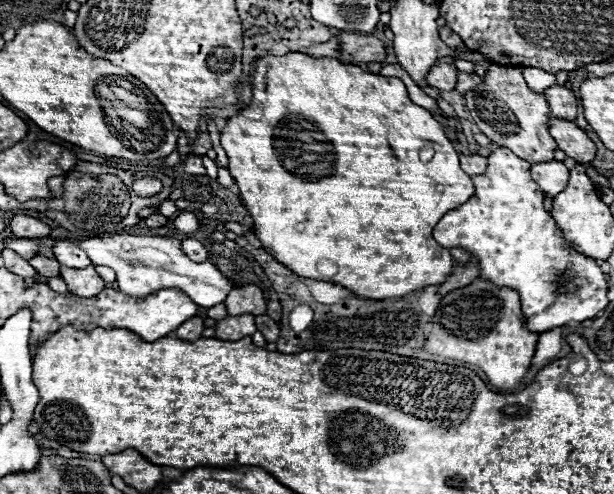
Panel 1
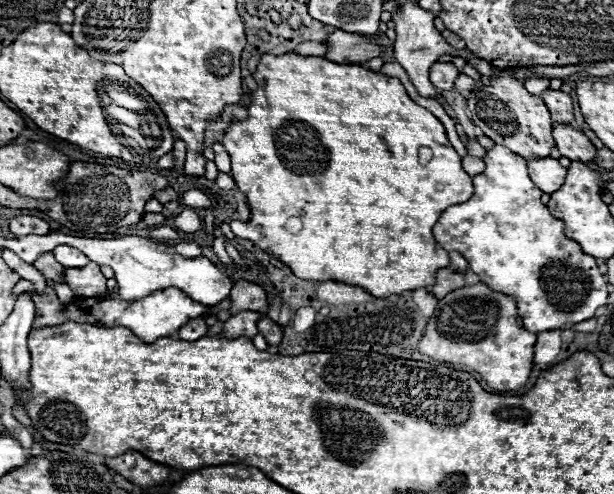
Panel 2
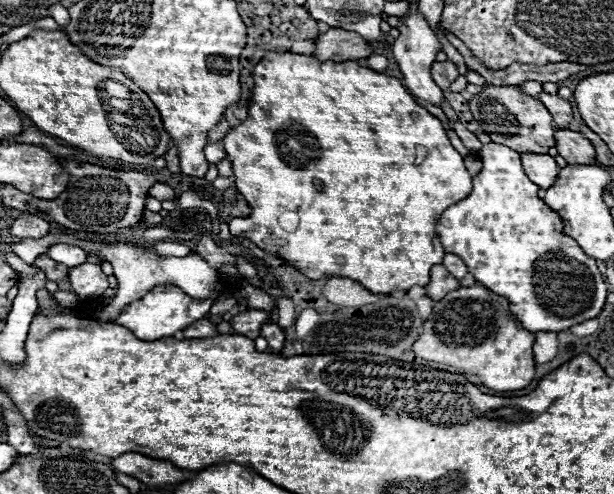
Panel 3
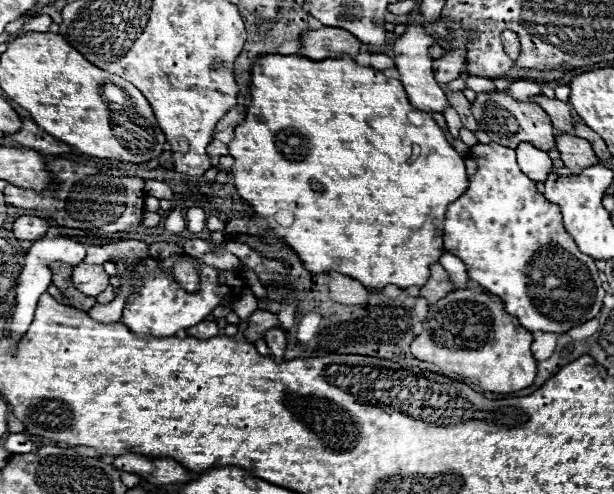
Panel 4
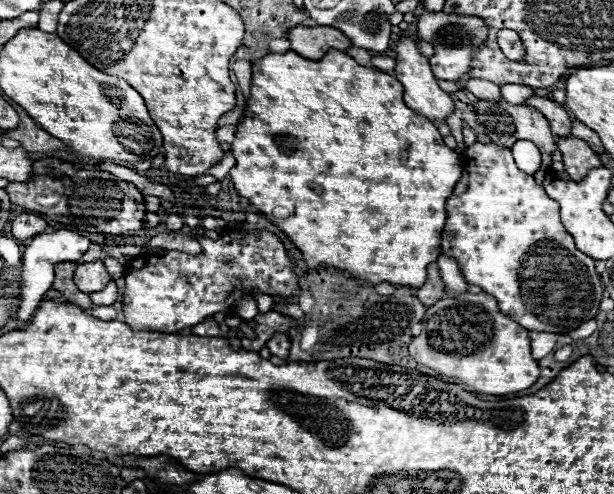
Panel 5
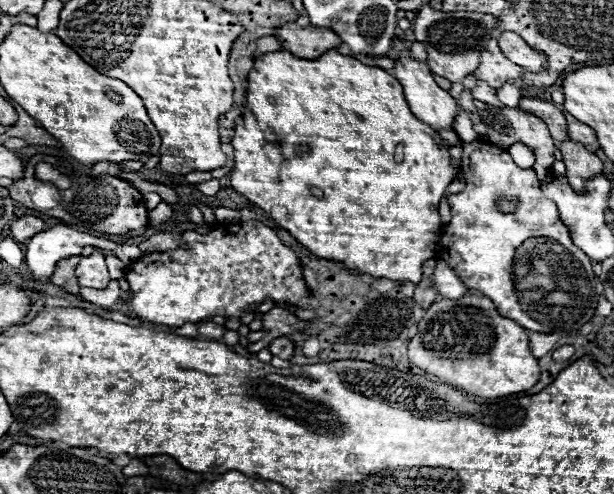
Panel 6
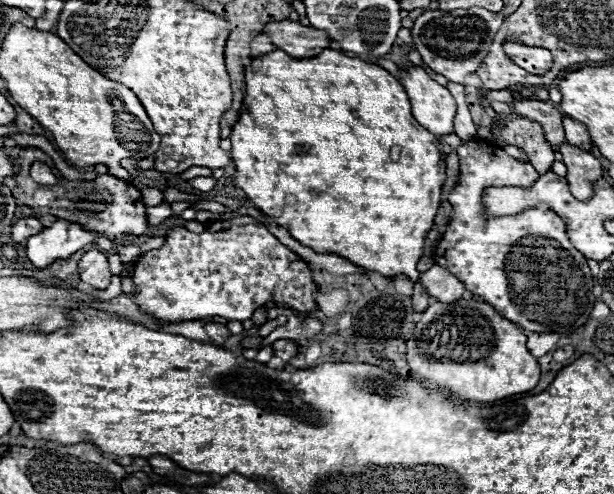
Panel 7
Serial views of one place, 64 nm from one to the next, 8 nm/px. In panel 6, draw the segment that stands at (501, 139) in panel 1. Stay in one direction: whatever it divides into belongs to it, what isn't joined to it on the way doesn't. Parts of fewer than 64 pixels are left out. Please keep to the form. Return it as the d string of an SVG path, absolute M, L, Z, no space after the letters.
M486 104L486 110L482 110L482 120L484 124L488 126L488 140L496 146L510 146L514 142L524 142L526 146L530 146L536 154L536 160L538 164L534 164L534 170L536 170L536 176L542 180L542 176L546 176L546 172L552 168L554 164L554 140L546 128L546 124L542 124L542 120L538 120L538 116L530 116L530 112L518 112L516 108L494 108L490 104Z

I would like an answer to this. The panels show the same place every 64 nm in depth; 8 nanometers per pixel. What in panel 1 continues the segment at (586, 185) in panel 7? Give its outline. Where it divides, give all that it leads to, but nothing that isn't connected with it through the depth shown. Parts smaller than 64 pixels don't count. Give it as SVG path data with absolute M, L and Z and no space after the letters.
M550 118L548 128L550 128L552 138L558 142L558 148L564 150L568 158L576 160L578 164L590 164L594 160L596 156L594 142L574 122Z

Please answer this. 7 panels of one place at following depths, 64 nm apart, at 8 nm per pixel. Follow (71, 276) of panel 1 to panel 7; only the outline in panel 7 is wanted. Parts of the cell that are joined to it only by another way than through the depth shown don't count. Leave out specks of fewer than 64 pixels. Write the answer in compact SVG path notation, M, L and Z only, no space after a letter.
M96 248L88 250L82 256L82 260L78 262L78 274L80 274L80 280L84 284L90 284L96 290L104 290L110 284L110 278L112 278L112 274L108 270L106 254L102 254Z

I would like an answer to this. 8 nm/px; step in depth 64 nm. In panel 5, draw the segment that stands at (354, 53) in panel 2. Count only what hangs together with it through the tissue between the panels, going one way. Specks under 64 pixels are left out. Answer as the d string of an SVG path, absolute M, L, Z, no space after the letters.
M296 26L290 30L288 36L292 50L304 58L318 60L330 50L348 50L352 48L348 36L342 36L338 28L306 28L306 26Z

